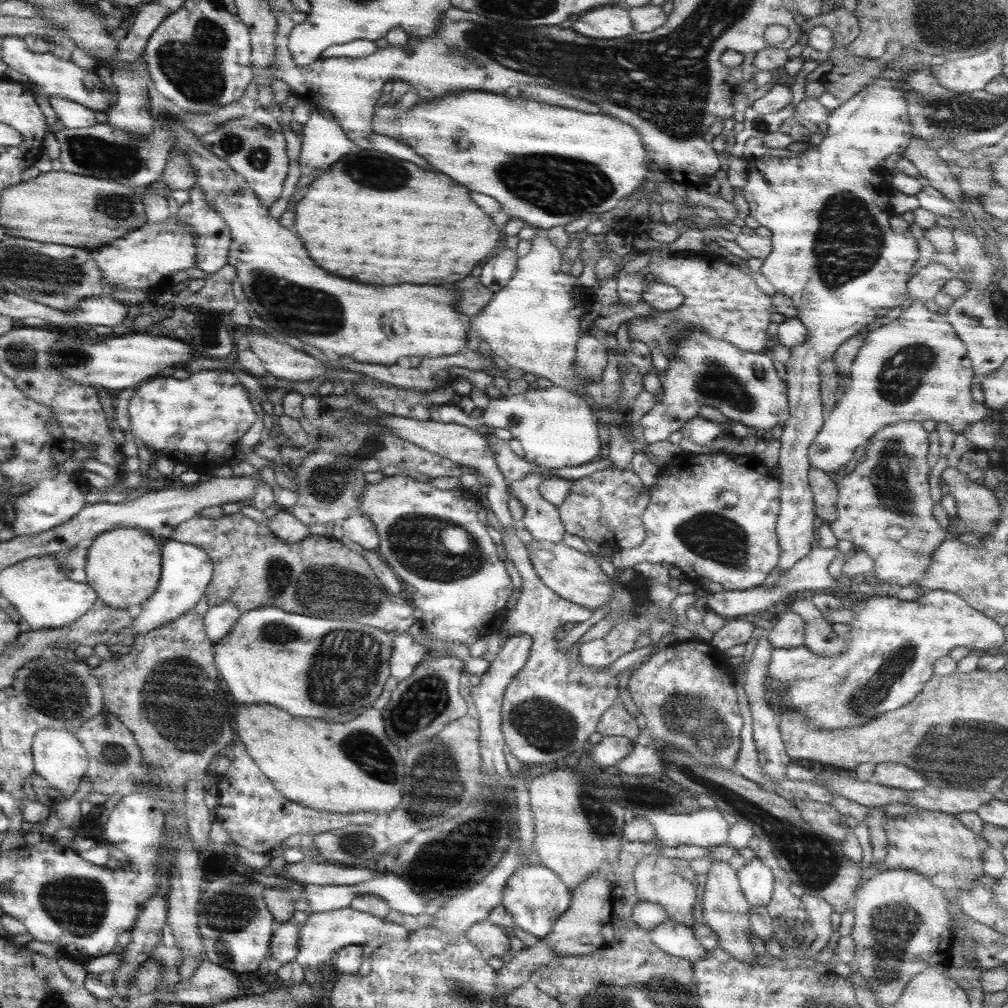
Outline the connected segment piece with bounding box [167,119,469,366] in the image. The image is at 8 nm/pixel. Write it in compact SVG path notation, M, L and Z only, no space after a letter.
M167 121L175 136L175 146L181 150L195 174L194 186L201 192L203 200L221 216L225 222L231 245L227 253L226 264L235 268L239 284L249 306L275 334L273 336L297 336L299 341L317 350L331 350L337 356L347 356L363 364L392 365L401 356L425 356L437 358L447 354L457 354L466 350L466 328L459 320L459 314L453 308L455 296L447 290L435 286L415 286L415 284L397 284L397 286L369 286L349 282L339 276L331 276L325 270L317 268L307 256L301 240L279 224L278 219L267 215L267 209L261 205L255 193L246 184L246 180L227 166L225 161L205 149L197 136L181 127L179 123Z

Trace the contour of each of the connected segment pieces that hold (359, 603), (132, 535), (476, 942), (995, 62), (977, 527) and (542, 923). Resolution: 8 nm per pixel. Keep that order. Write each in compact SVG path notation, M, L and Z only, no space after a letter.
M237 512L217 519L195 516L179 524L169 538L183 544L192 544L207 553L212 566L211 580L204 592L207 608L225 601L233 603L240 613L259 606L277 606L285 612L301 612L303 616L355 621L357 624L379 628L390 634L405 633L415 621L411 604L401 597L391 596L381 586L363 554L348 549L337 537L310 535L297 541L297 544L289 544L279 541L267 527L258 525Z
M115 528L99 534L91 541L85 557L85 582L96 593L96 598L113 609L127 609L142 605L153 594L160 575L160 541L137 528Z
M483 920L475 922L465 930L465 939L483 952L489 958L499 957L508 954L508 938L503 929Z
M998 47L974 53L973 56L948 58L941 65L928 69L937 82L956 94L983 91L983 87L1001 73L1002 61Z
M945 467L940 474L941 483L955 500L956 518L960 528L979 539L986 536L1002 514L999 500L987 487L969 480L956 468Z
M522 864L506 879L498 906L509 914L515 927L540 940L548 933L553 922L567 911L570 899L569 890L548 868L538 864Z

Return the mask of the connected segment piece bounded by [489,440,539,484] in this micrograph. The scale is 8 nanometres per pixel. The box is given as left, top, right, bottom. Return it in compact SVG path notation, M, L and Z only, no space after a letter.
M496 440L493 443L489 446L493 461L507 484L527 476L527 473L539 473L539 466L524 462L523 458L517 457L509 450L508 441Z

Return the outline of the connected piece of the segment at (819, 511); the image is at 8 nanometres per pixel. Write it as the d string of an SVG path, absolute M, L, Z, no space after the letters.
M810 466L807 472L807 480L812 492L815 516L830 525L831 521L835 520L836 478L832 478Z

